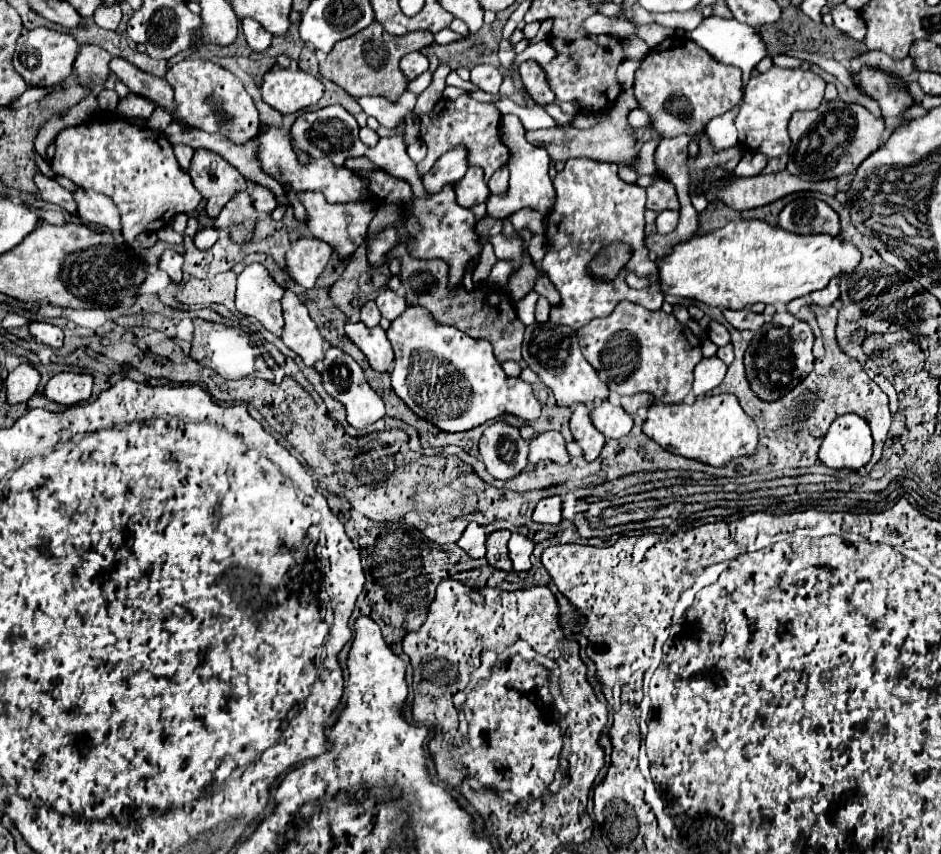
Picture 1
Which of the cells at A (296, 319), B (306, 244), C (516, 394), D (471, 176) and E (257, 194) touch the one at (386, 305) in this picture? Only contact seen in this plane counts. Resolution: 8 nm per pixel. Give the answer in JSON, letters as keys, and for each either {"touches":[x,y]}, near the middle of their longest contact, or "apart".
{"A":"apart","B":"apart","C":{"touches":[399,314]},"D":"apart","E":"apart"}

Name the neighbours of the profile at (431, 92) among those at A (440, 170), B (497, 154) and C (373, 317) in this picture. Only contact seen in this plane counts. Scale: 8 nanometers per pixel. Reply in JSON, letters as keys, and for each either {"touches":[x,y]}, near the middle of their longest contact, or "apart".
{"A":"apart","B":{"touches":[431,110]},"C":"apart"}

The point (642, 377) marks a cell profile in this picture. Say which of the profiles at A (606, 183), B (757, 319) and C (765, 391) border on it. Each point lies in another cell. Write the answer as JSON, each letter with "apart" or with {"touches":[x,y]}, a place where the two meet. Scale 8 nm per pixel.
{"A":{"touches":[615,306]},"B":"apart","C":"apart"}

